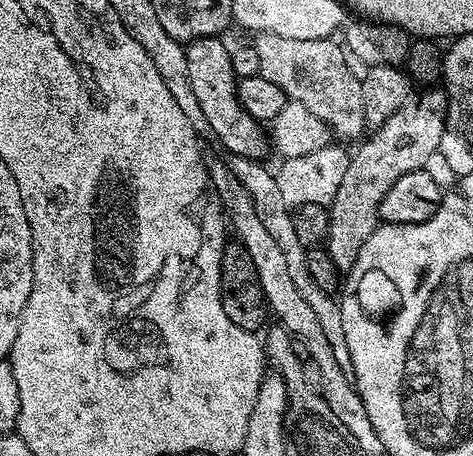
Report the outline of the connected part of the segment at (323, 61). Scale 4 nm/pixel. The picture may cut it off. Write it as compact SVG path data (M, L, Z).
M271 32L255 35L252 43L258 59L257 75L268 78L268 82L272 82L272 86L276 86L285 94L287 101L300 102L300 106L304 106L304 110L316 114L316 118L320 118L320 122L324 122L339 141L347 142L346 140L354 139L357 141L363 135L366 123L364 122L362 82L359 73L357 71L354 73L350 69L351 61L341 43L334 44L333 39L280 38L280 34L272 34Z

